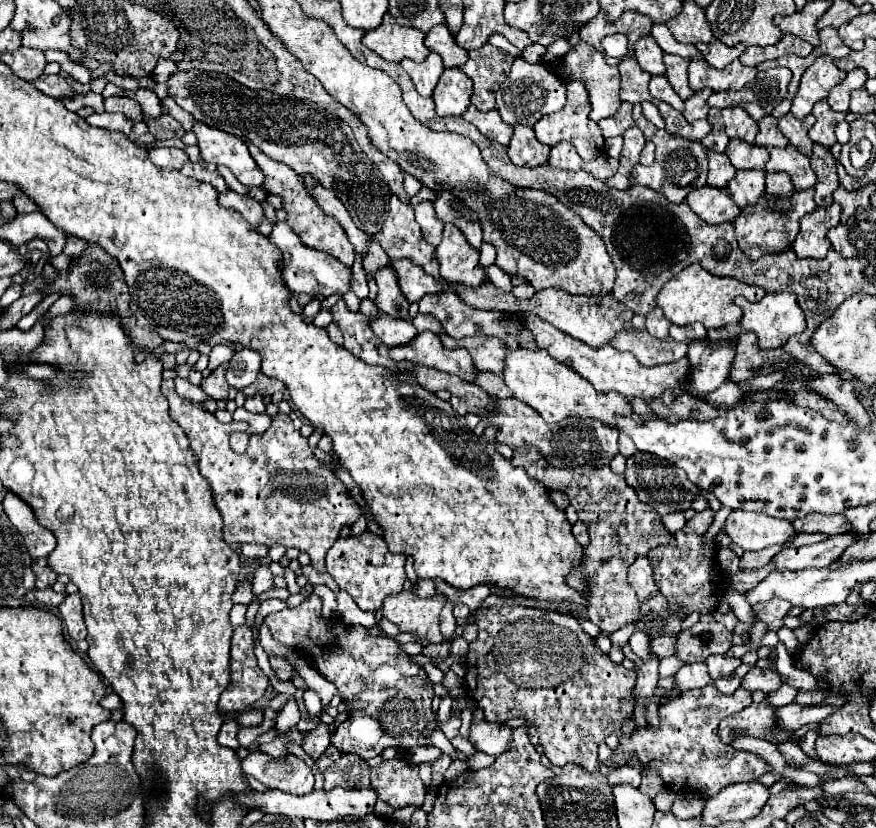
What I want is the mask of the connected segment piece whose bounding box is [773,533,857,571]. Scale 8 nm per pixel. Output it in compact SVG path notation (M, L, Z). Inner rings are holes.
M851 533L845 535L833 535L821 543L815 545L803 545L803 547L787 547L781 553L777 553L773 557L777 569L791 569L791 571L801 571L801 569L809 569L809 567L829 567L831 563L835 563L839 559L839 555L843 555L843 551L855 543L857 537Z

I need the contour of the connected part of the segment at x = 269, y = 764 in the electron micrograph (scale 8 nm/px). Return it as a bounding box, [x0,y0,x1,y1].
[241,751,313,795]

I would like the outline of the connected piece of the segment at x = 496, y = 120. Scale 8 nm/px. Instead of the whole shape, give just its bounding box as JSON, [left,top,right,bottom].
[463,105,513,145]

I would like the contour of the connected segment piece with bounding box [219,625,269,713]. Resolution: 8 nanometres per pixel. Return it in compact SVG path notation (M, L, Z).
M241 625L231 641L231 683L219 697L219 711L241 713L251 709L265 693L269 679L259 669L253 653L253 631Z

